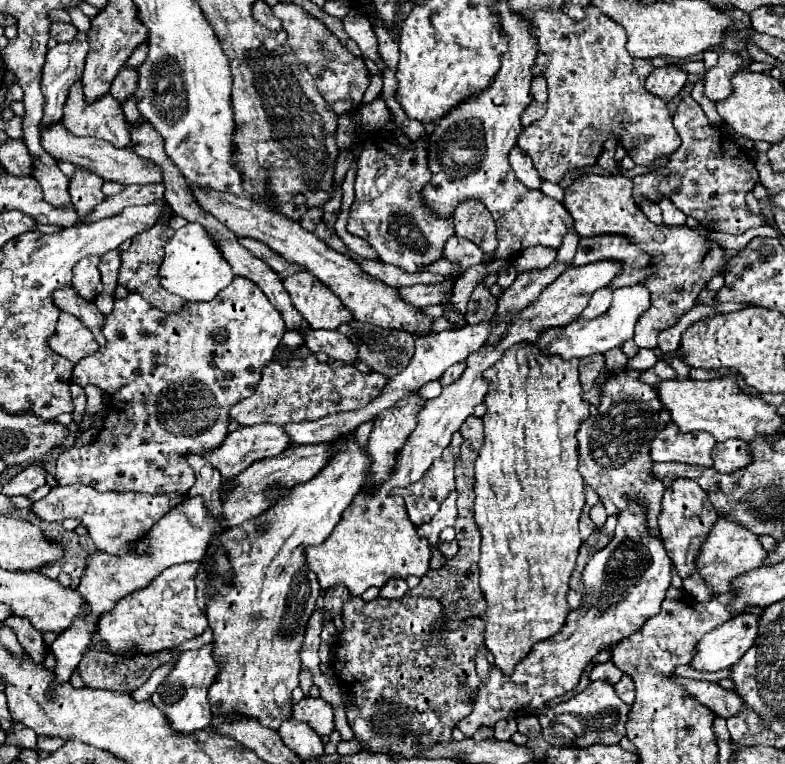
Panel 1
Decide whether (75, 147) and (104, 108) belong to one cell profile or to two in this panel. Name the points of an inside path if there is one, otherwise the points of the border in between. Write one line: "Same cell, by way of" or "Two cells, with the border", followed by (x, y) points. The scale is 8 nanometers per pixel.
Two cells, with the border (62, 121), (64, 128), (67, 128), (68, 132), (76, 136), (105, 140), (116, 148), (129, 147)

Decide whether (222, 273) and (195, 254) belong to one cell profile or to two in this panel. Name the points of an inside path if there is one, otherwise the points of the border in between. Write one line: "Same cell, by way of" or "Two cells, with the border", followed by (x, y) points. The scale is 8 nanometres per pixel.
Same cell, by way of (217, 273), (209, 266)

